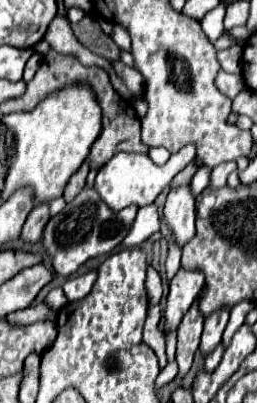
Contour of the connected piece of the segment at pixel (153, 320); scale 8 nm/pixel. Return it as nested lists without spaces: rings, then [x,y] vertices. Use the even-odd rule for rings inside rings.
[[[159,305],[149,307],[145,329],[143,329],[143,341],[159,357],[159,365],[165,367],[167,365],[167,359],[165,359],[165,333],[159,329],[159,321],[161,321],[161,309],[159,309]]]

